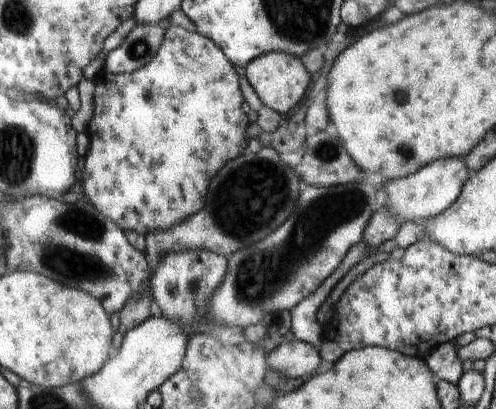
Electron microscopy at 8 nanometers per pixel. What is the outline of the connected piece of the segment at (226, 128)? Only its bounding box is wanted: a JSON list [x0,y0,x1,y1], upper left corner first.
[80,26,250,235]

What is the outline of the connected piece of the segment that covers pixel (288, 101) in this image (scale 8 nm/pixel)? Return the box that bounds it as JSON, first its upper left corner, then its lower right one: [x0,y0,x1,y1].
[245,52,312,115]

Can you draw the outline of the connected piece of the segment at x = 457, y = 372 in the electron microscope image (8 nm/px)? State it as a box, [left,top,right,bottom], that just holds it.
[426,342,463,384]

